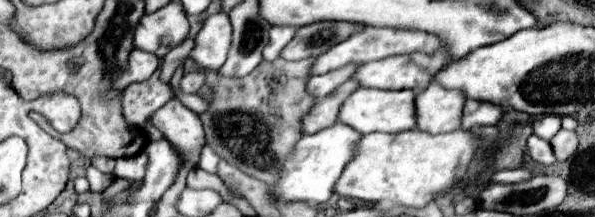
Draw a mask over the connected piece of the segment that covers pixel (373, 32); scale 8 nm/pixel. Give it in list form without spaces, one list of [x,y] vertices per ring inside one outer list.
[[[365,27],[361,31],[355,31],[343,43],[331,47],[321,57],[317,57],[317,61],[315,61],[313,69],[311,69],[311,75],[321,75],[321,73],[327,73],[327,71],[339,69],[339,67],[343,67],[347,63],[367,63],[367,61],[377,61],[377,59],[385,59],[385,57],[391,57],[391,55],[401,55],[401,53],[421,51],[421,53],[431,55],[437,49],[447,53],[447,49],[441,45],[441,41],[435,35],[427,35],[423,31],[399,31],[399,29],[373,29],[373,27]]]

